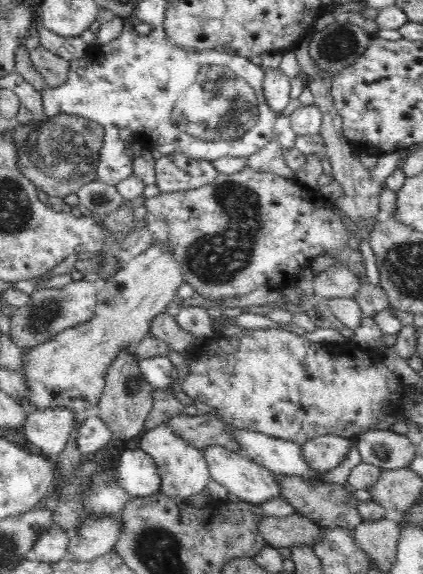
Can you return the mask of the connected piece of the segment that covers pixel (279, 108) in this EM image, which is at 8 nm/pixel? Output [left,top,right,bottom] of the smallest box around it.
[265,68,291,114]

